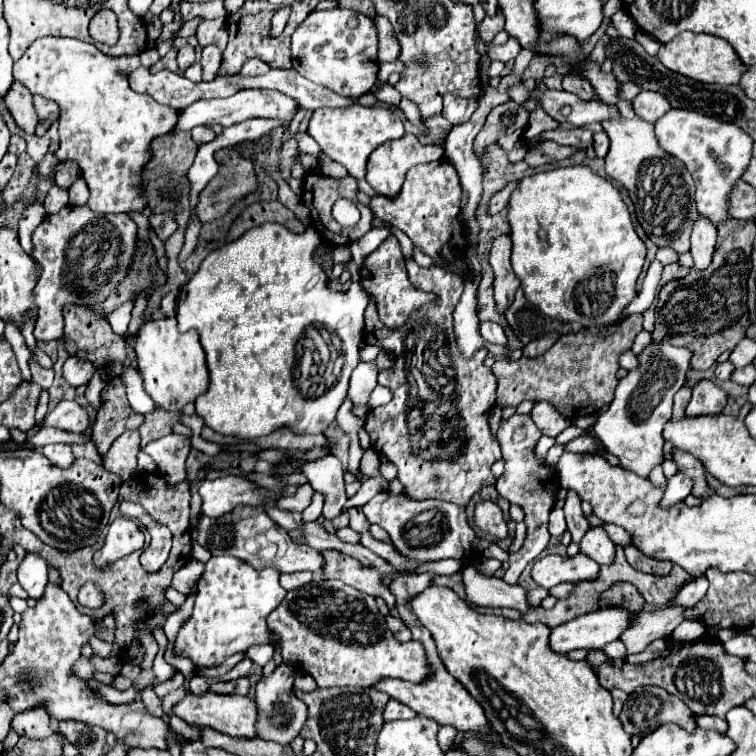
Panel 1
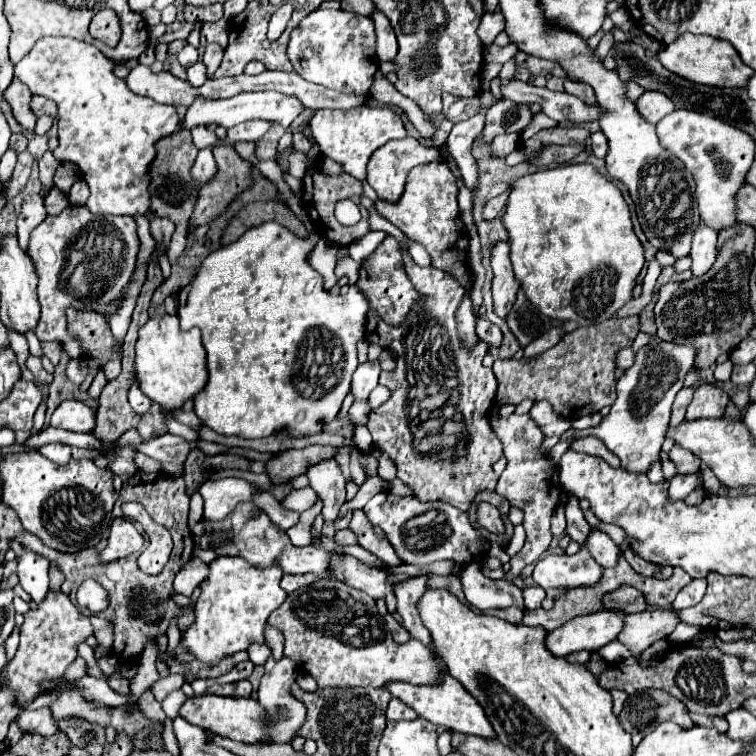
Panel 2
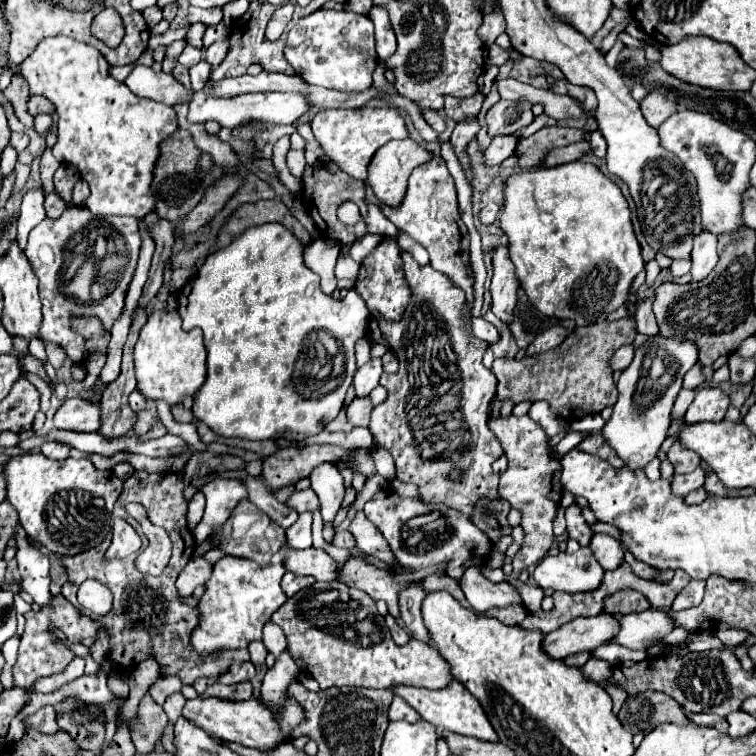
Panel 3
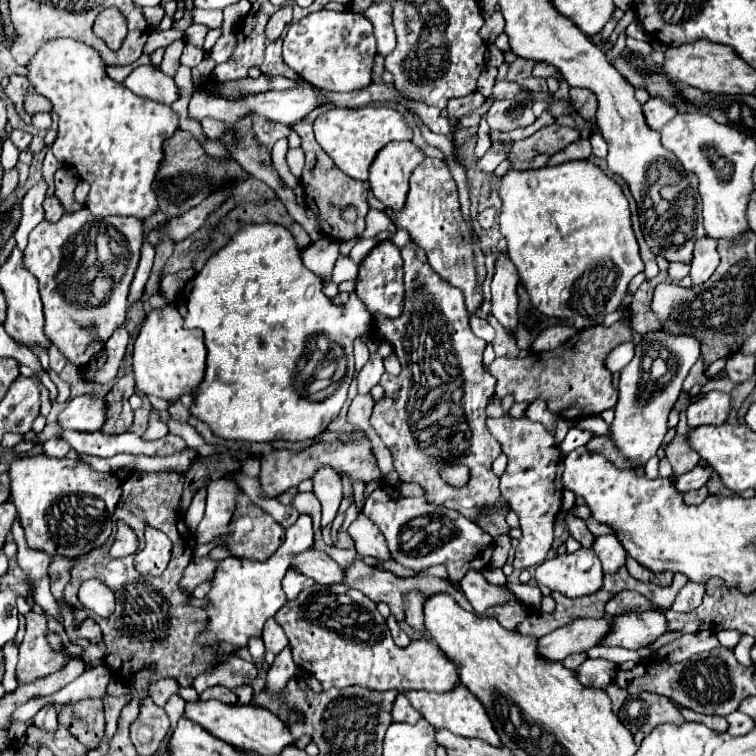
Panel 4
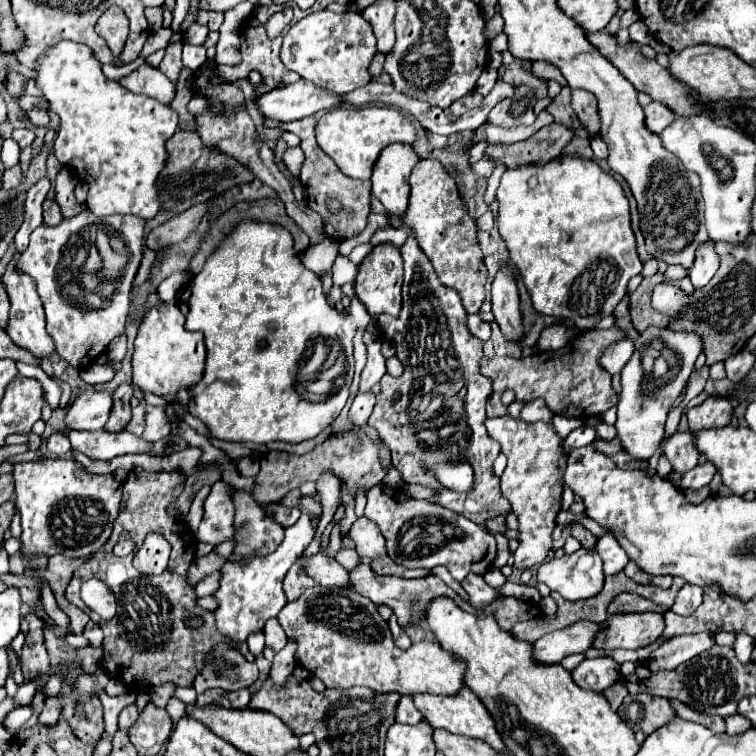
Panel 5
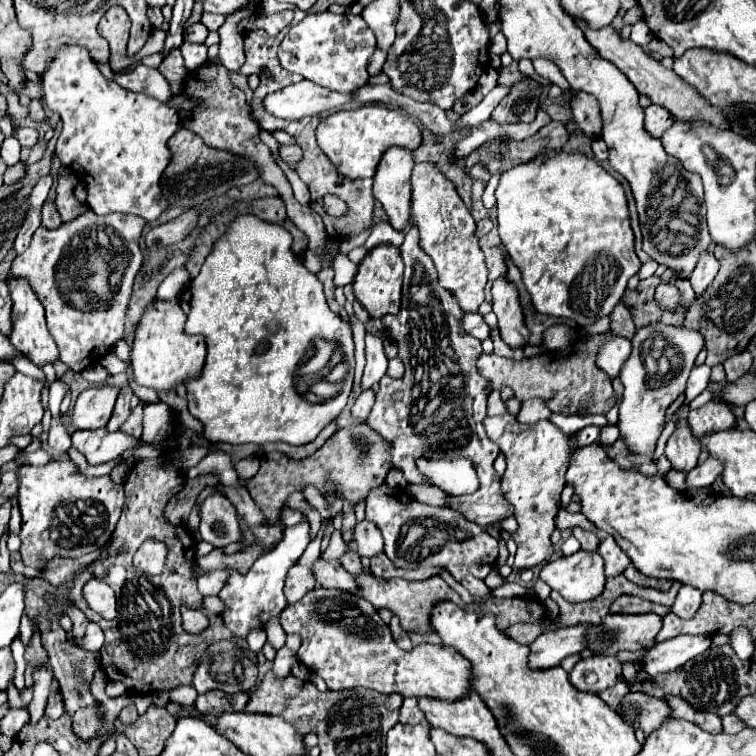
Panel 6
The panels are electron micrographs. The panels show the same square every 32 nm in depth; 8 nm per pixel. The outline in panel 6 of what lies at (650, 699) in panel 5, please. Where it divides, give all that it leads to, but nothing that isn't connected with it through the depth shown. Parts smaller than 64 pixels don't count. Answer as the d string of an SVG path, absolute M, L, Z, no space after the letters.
M628 692L616 712L622 716L622 720L626 720L628 726L632 726L634 730L640 728L646 736L660 728L662 722L672 714L664 698L652 698L644 692Z

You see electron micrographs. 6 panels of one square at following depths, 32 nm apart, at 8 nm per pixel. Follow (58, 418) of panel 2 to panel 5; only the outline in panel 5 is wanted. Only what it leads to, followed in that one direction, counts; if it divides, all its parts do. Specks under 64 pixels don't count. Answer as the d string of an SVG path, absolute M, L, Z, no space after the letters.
M86 390L72 404L66 406L64 424L70 430L100 430L108 420L112 408L112 392Z

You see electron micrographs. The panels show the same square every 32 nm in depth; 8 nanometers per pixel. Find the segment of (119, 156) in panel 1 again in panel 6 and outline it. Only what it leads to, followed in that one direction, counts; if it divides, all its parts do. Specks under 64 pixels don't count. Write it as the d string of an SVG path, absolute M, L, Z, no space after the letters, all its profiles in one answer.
M66 44L56 50L56 56L46 64L46 70L40 72L40 86L44 90L44 102L48 108L58 112L62 118L62 132L56 142L56 158L74 170L78 180L86 184L86 204L90 210L100 216L122 212L140 216L146 222L156 220L168 208L168 202L162 200L160 194L160 176L172 156L166 142L178 130L178 112L156 98L128 92L114 80L106 80L98 70L98 62L90 58L90 52L74 44Z

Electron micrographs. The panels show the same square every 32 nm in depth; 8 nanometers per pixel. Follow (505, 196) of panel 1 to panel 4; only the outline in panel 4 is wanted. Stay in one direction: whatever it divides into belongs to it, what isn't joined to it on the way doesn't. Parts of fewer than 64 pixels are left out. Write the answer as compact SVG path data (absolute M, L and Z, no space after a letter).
M488 206L486 210L482 210L478 214L478 222L480 222L482 228L490 228L496 222L496 208L494 206Z

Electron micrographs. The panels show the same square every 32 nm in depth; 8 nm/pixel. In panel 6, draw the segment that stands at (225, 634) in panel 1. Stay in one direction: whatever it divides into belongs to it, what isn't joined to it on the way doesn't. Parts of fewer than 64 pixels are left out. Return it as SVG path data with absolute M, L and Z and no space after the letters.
M304 516L302 522L298 522L296 526L284 528L284 540L272 552L266 552L264 556L260 556L246 574L240 574L236 568L226 568L228 578L224 582L224 588L218 592L220 600L224 602L224 610L220 612L222 626L226 626L234 636L246 638L252 630L262 628L266 620L270 620L272 616L278 616L280 610L284 610L288 604L282 592L286 572L292 564L296 564L296 560L302 556L310 540L312 540L310 524L308 524L308 518Z

